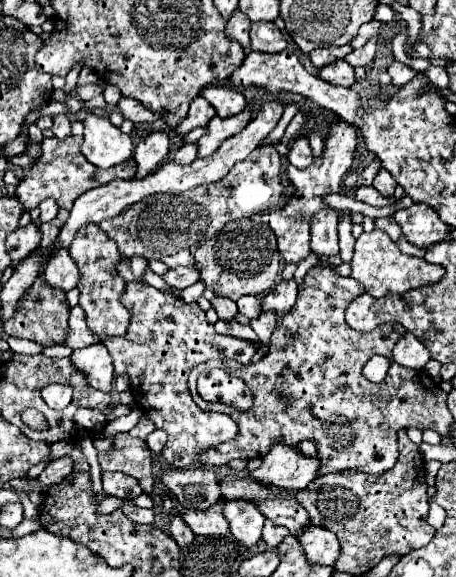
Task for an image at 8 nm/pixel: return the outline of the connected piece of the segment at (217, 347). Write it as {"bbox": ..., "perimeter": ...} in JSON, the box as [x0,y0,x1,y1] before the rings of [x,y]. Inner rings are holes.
{"bbox":[102,282,260,468],"perimeter":[[[130,282],[120,302],[132,312],[128,332],[122,338],[102,342],[114,360],[114,374],[126,374],[130,378],[130,392],[144,416],[148,416],[156,428],[166,430],[168,442],[162,450],[166,462],[174,468],[194,466],[194,458],[198,458],[202,450],[234,440],[238,426],[228,414],[204,412],[196,406],[188,390],[192,368],[214,358],[234,358],[242,364],[250,364],[260,344],[218,334],[196,302],[186,304],[182,298],[160,292],[144,282]]]}

